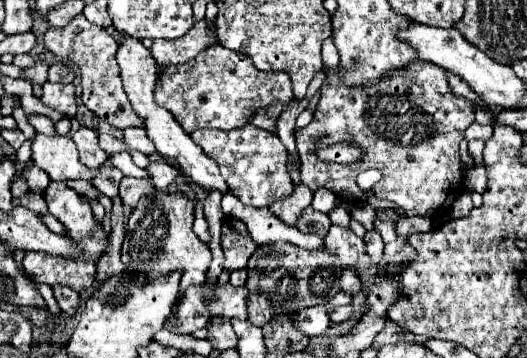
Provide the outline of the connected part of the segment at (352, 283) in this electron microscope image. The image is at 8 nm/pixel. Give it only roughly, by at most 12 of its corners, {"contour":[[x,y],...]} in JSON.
{"contour":[[343,269],[341,287],[353,289],[353,295],[361,291],[357,271]]}

